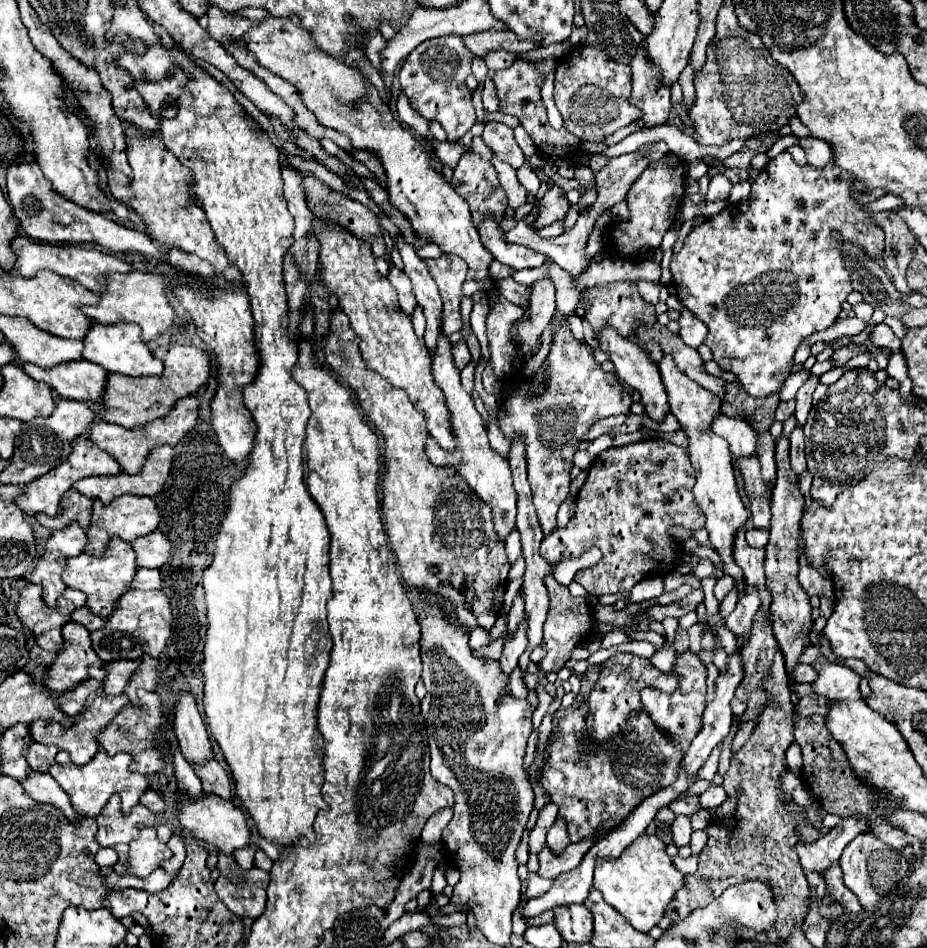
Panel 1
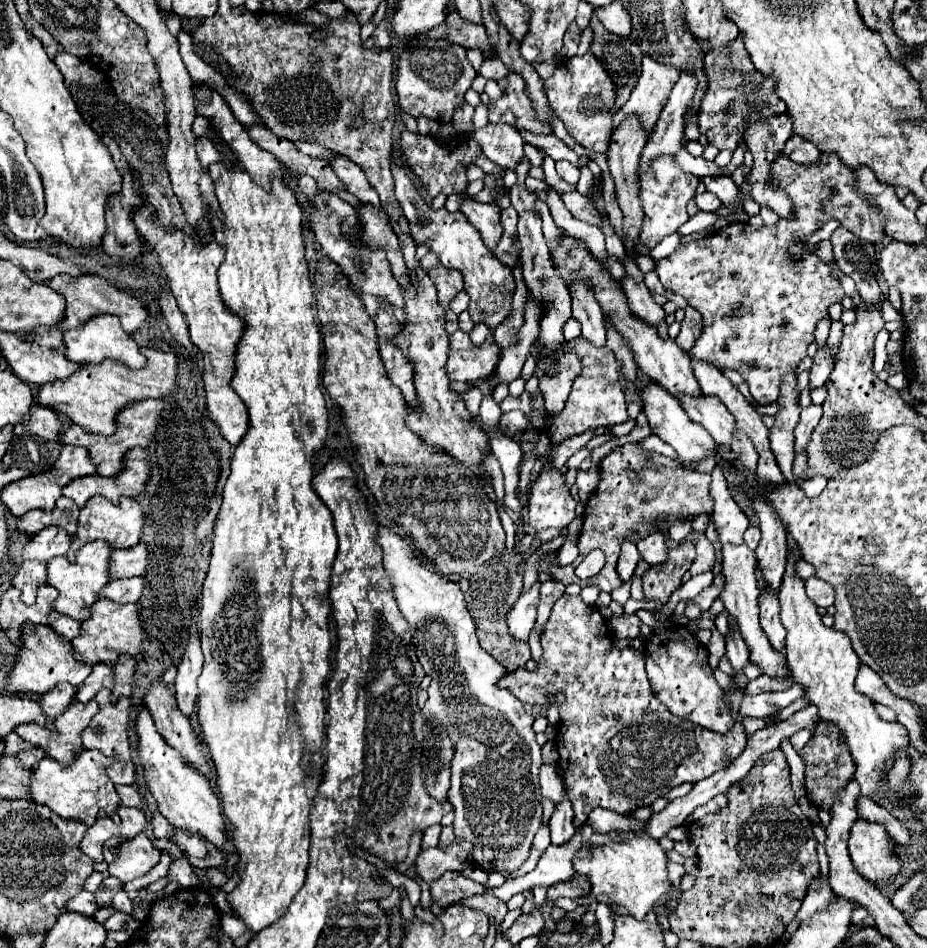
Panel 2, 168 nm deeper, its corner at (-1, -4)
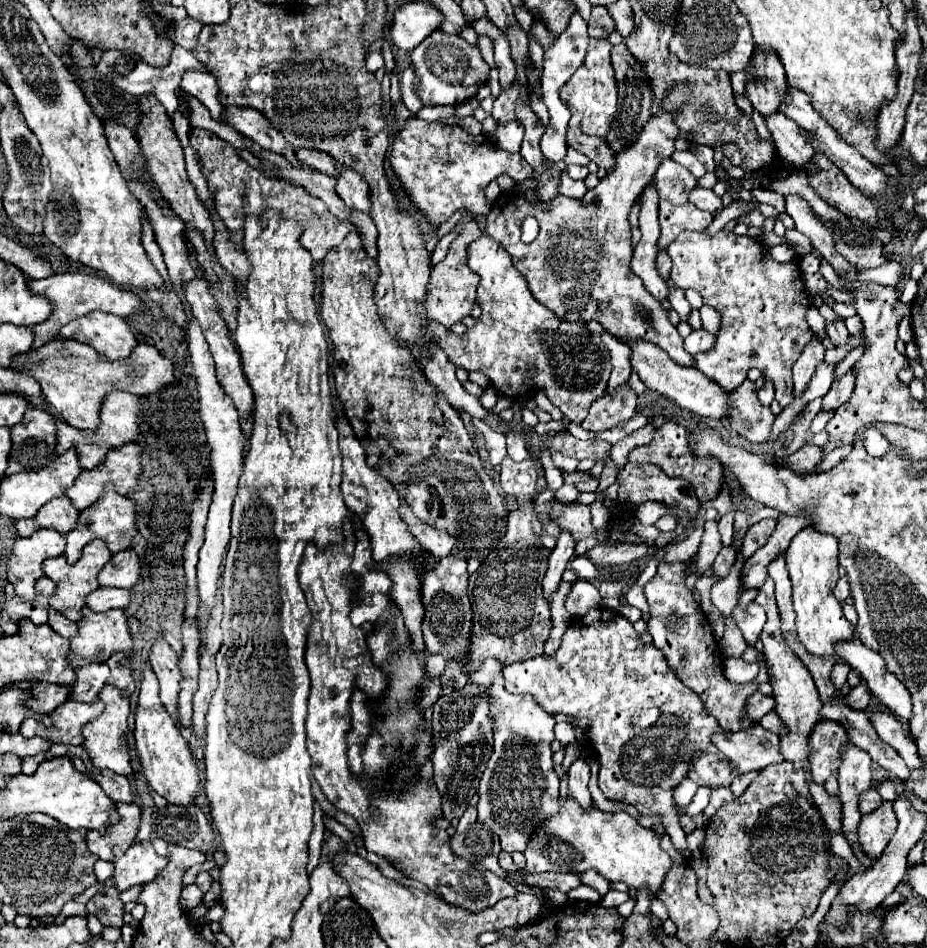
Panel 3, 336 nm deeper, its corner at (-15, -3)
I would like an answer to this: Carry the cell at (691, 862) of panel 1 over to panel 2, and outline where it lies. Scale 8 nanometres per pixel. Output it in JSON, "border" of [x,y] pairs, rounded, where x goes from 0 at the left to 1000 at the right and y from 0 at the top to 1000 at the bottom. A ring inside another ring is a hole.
{"border":[[[722,909],[720,918],[722,918],[722,928],[724,928],[724,932],[726,932],[726,939],[732,941],[732,939],[735,939],[735,937],[732,937],[732,935],[735,935],[735,926],[739,924],[739,916],[737,916],[735,911]]]}

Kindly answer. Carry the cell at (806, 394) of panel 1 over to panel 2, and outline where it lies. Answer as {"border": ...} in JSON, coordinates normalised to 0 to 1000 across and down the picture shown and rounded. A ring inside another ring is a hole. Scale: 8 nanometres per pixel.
{"border":[[[883,367],[879,378],[877,378],[877,388],[873,392],[873,409],[883,409],[883,407],[890,407],[890,403],[894,401],[894,395],[899,390],[899,382],[896,382],[896,376],[892,371],[892,367]]]}

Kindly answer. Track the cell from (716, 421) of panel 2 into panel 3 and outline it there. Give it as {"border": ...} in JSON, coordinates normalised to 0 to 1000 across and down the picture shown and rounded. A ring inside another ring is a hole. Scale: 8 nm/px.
{"border":[[[672,358],[672,360],[676,364],[681,364],[681,387],[689,396],[689,400],[696,404],[696,408],[713,415],[722,423],[730,425],[735,431],[745,434],[745,436],[750,436],[758,442],[780,442],[780,440],[784,440],[784,434],[786,434],[784,415],[773,404],[769,404],[767,400],[756,396],[750,387],[730,385],[726,379],[722,379],[722,374],[715,368],[711,368],[704,362],[698,362],[694,358],[691,360]]]}

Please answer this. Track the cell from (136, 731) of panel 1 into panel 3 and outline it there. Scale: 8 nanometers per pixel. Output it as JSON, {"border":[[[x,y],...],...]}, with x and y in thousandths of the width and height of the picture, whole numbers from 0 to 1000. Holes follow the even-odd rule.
{"border":[[[115,723],[107,731],[107,737],[113,742],[111,752],[98,763],[90,765],[90,790],[96,794],[96,801],[107,811],[120,811],[128,818],[141,818],[139,788],[137,788],[137,756],[139,756],[139,737],[131,733],[128,727]]]}

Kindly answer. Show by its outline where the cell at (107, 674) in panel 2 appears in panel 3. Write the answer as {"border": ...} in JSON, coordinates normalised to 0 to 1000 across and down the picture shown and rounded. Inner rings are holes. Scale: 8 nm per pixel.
{"border":[[[98,699],[94,704],[81,706],[83,718],[77,723],[77,737],[100,742],[109,729],[109,725],[115,720],[118,704],[113,699]]]}

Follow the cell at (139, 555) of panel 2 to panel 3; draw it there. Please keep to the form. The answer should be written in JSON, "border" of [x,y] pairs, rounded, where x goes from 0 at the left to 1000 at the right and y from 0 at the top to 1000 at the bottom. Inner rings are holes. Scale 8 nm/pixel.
{"border":[[[135,579],[124,583],[115,598],[107,604],[107,617],[109,619],[131,619],[131,621],[141,621],[148,611],[150,611],[150,588],[146,581]]]}

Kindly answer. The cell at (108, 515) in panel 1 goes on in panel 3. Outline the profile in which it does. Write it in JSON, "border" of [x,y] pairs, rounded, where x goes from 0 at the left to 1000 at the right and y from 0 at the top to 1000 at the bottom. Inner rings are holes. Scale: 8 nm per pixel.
{"border":[[[115,512],[115,514],[111,514],[111,522],[98,535],[87,539],[81,560],[74,560],[70,564],[72,577],[70,577],[68,585],[74,594],[81,594],[87,588],[87,579],[92,577],[92,573],[96,573],[100,569],[111,569],[115,573],[118,581],[126,583],[126,581],[133,581],[139,577],[146,562],[148,562],[146,560],[146,533],[141,531],[141,526],[128,522],[120,512]]]}

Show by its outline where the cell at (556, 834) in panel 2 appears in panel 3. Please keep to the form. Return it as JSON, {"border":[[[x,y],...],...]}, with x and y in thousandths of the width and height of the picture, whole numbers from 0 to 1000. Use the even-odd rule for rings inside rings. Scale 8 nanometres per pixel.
{"border":[[[625,799],[614,809],[614,836],[627,847],[627,851],[638,851],[638,836],[633,832],[633,824],[635,824],[635,807],[631,805],[631,801]]]}

